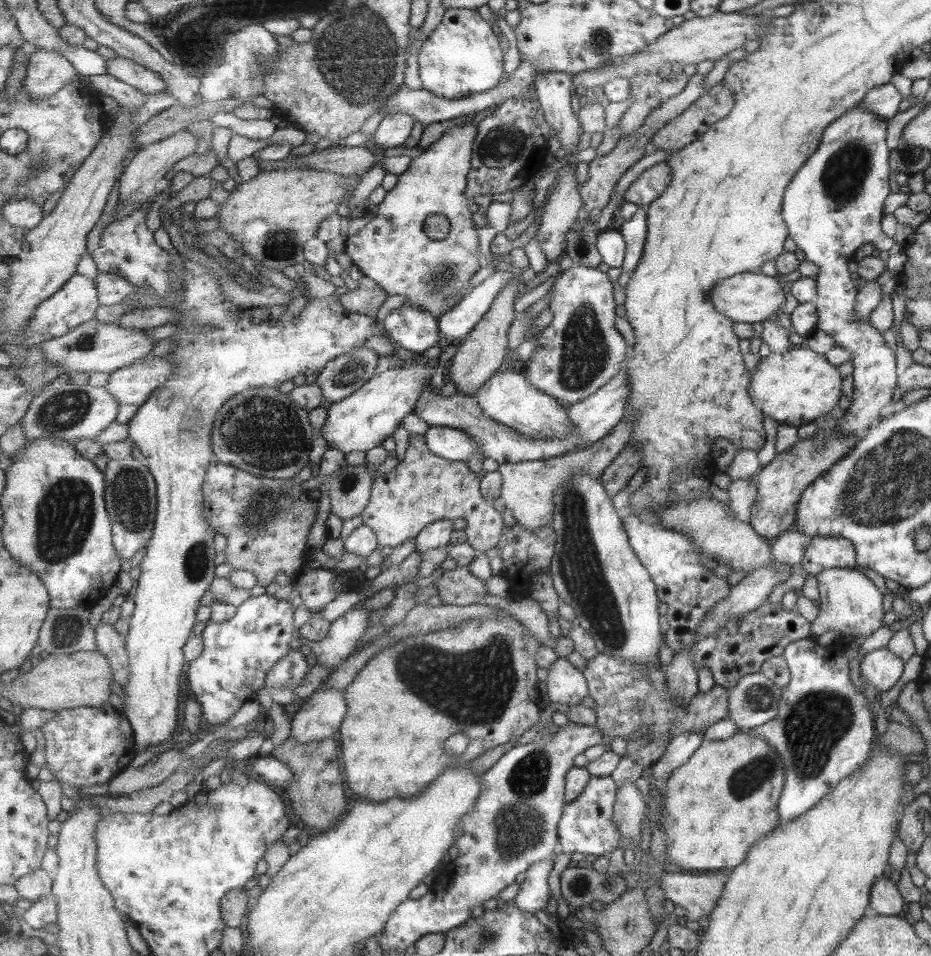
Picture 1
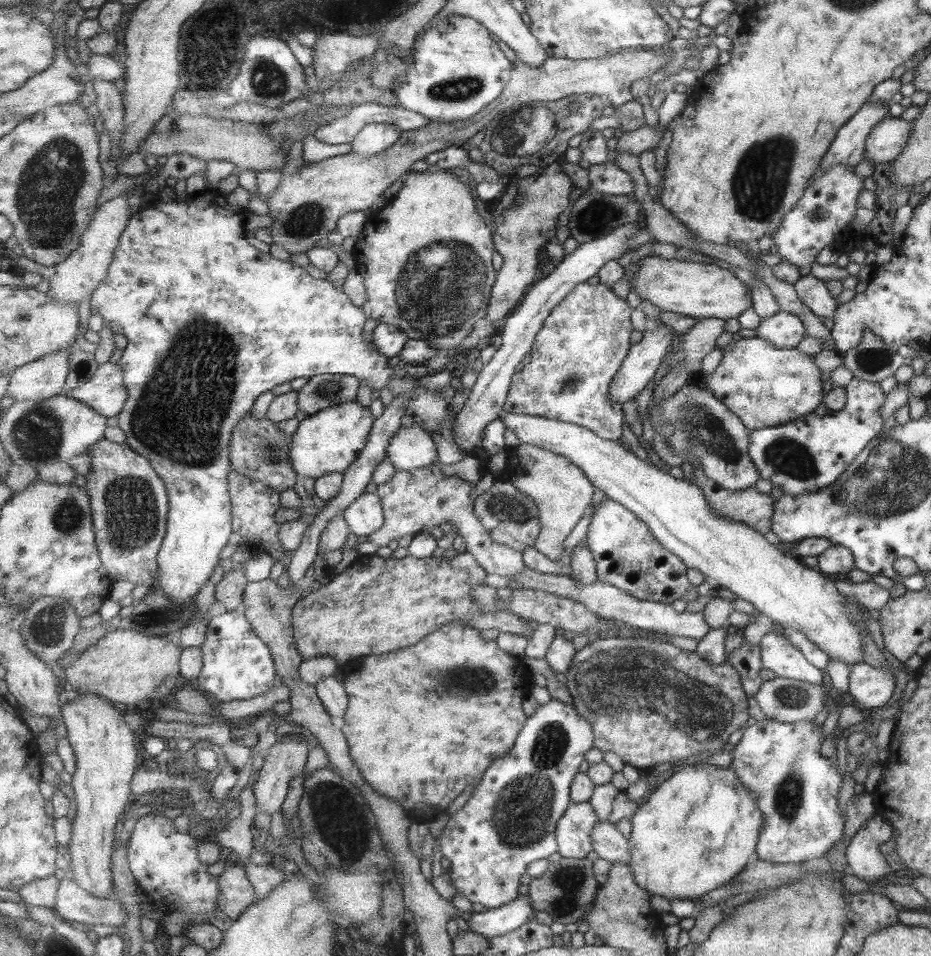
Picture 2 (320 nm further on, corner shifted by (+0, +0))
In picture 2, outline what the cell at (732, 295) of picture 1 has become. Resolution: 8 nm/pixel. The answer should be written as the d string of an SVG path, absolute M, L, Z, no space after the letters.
M646 257L638 262L630 284L643 301L647 300L663 311L693 319L737 319L744 309L751 308L753 304L750 288L746 289L732 273L712 264Z

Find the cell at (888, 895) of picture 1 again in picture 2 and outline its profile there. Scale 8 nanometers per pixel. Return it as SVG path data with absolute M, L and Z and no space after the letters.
M873 816L869 823L861 826L844 851L850 873L867 884L891 873L885 857L879 851L879 845L891 837L890 826L879 816Z

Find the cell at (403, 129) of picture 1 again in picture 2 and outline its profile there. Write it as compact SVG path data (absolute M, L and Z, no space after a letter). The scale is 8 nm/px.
M366 124L352 142L352 152L363 156L375 156L389 150L401 138L404 131L395 124Z

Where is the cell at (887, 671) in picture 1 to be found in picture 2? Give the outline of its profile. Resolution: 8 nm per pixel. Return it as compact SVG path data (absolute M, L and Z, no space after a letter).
M863 662L849 666L848 691L851 696L851 704L861 708L879 708L893 696L895 684L889 670L890 663L886 668L875 668Z

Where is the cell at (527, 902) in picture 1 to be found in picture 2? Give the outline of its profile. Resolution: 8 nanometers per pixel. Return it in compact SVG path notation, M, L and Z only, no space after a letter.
M524 891L517 900L499 908L487 909L474 913L469 918L470 930L485 938L495 938L510 934L521 928L526 922L533 920L537 910Z

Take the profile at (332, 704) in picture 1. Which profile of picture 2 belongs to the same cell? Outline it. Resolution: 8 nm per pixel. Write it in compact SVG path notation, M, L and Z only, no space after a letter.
M298 730L294 732L294 735L295 739L290 740L289 743L276 742L263 762L264 766L259 771L259 777L253 786L254 796L257 799L257 813L263 812L271 815L280 812L289 794L289 782L297 775L305 774L305 764L307 764L311 748Z

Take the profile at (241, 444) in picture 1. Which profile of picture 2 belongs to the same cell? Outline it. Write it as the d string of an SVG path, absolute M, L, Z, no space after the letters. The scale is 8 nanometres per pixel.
M250 413L234 430L230 446L234 470L260 480L279 492L295 488L298 473L292 465L292 460L290 462L290 445L290 437L278 428L277 422L269 420L266 415L262 419L255 419Z

